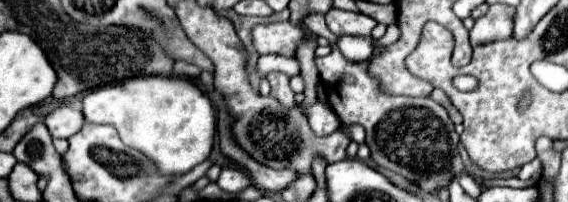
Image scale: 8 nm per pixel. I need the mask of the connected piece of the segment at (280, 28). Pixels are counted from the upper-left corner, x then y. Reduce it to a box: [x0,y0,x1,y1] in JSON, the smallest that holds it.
[253,21,305,55]

